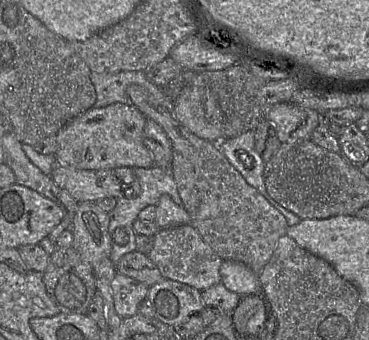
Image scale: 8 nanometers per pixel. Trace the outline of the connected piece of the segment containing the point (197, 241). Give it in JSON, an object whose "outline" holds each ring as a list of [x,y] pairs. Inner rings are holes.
{"outline":[[[192,224],[159,229],[154,246],[148,254],[164,279],[181,282],[203,291],[221,282],[220,266],[223,259],[203,240]]]}

